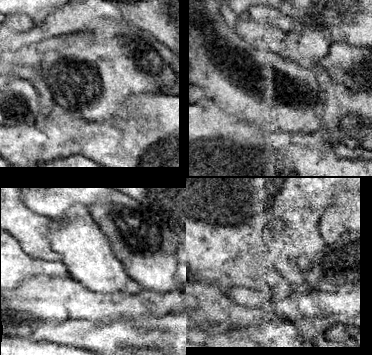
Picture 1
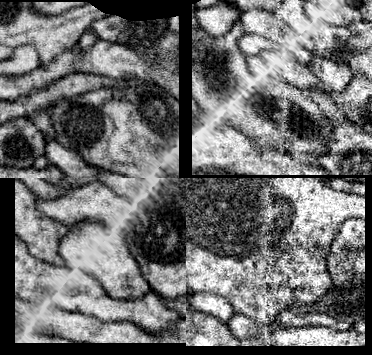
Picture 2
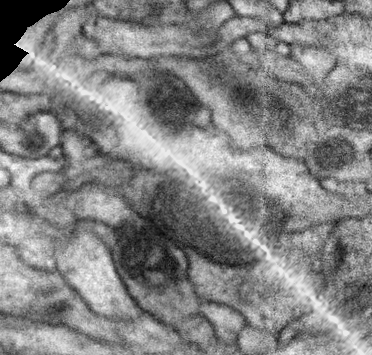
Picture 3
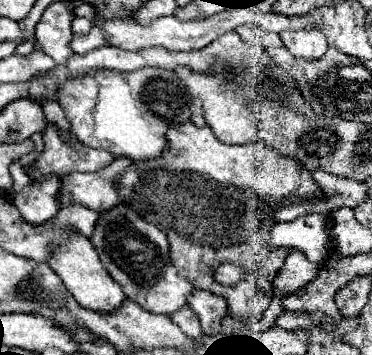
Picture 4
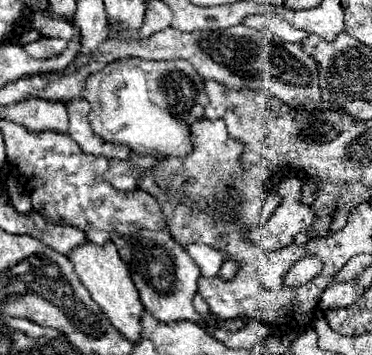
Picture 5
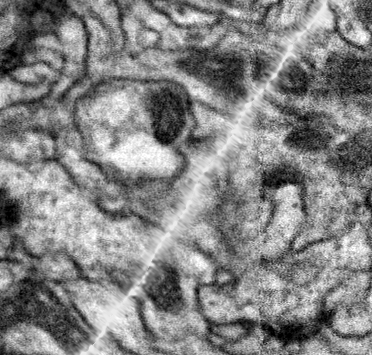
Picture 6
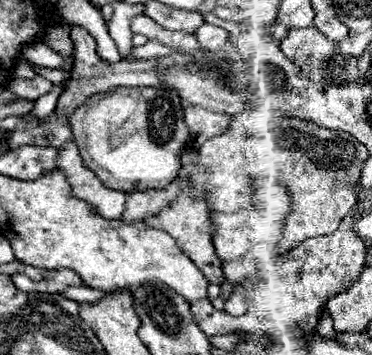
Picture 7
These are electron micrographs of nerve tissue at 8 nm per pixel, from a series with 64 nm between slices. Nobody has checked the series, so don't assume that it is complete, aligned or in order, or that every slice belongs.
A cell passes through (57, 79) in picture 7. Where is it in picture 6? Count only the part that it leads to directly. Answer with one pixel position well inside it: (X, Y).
(50, 58)

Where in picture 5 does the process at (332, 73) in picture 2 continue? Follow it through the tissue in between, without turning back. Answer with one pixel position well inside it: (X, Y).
(327, 21)

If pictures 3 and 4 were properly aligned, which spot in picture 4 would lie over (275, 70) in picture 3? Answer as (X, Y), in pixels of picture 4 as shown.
(265, 61)

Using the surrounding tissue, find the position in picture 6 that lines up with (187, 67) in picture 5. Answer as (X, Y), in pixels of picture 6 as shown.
(170, 87)

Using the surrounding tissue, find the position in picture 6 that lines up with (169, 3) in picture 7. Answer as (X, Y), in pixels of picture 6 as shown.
(183, 1)

